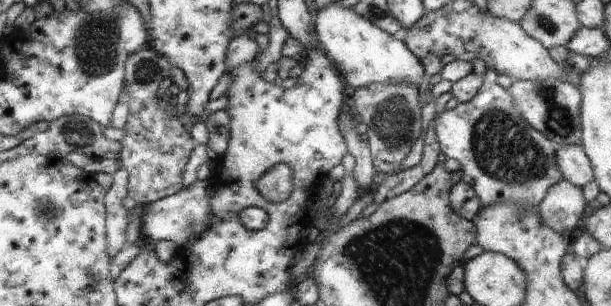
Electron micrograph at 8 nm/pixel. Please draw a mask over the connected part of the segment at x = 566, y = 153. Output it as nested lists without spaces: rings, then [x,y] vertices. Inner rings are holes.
[[[567,145],[555,151],[555,165],[563,180],[581,188],[594,180],[592,167],[578,145]]]

